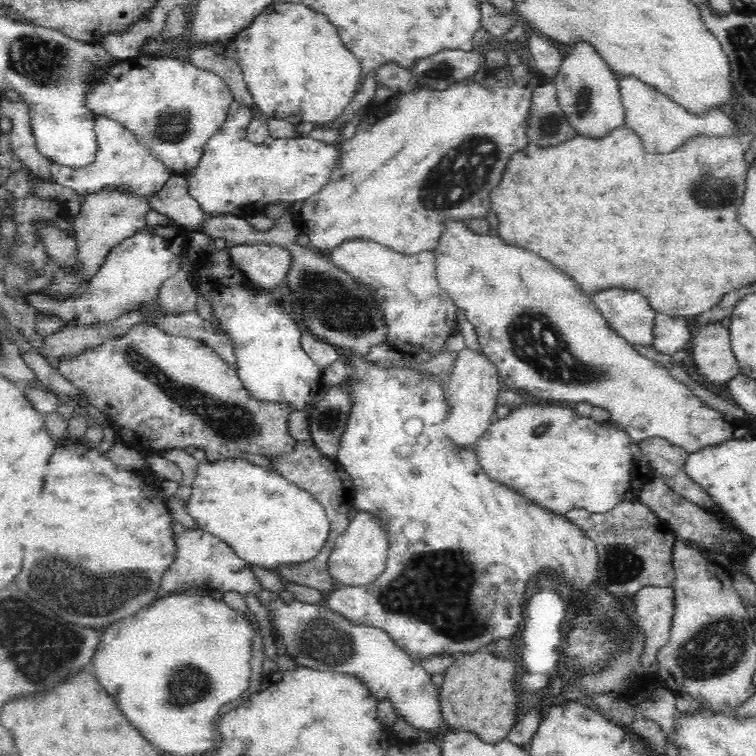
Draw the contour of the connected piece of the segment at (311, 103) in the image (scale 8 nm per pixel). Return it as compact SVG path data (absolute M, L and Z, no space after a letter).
M276 1L266 7L248 28L236 33L225 44L224 56L240 65L259 112L270 118L287 120L295 126L302 121L322 126L340 118L364 77L360 61L344 46L336 28L326 20L326 16L302 3Z

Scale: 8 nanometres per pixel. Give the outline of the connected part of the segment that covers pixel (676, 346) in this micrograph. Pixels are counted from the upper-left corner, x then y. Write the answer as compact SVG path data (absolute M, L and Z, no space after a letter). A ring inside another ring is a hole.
M664 313L655 314L653 335L651 346L660 354L668 354L668 356L684 349L684 346L692 340L686 317L668 316Z

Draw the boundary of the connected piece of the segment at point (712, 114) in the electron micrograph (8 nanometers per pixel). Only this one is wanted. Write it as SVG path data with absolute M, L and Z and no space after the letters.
M632 75L619 77L619 91L625 108L624 126L631 128L639 136L646 152L650 154L674 152L696 135L724 136L740 133L734 120L729 118L723 109L714 107L703 115L688 112L688 109L670 100L670 97L657 91L652 85Z

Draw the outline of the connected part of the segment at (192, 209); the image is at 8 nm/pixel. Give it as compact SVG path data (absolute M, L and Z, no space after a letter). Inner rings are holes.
M183 174L174 176L160 192L149 198L149 205L152 210L163 214L185 232L196 232L208 220L208 215L189 194L188 182Z

